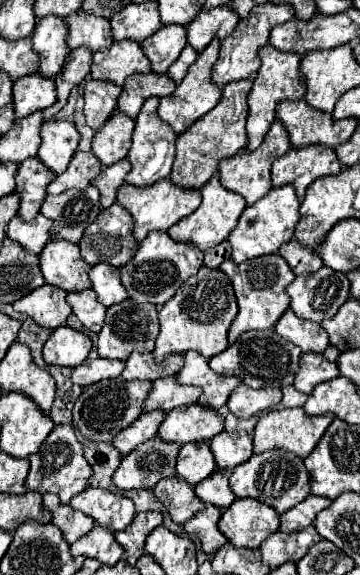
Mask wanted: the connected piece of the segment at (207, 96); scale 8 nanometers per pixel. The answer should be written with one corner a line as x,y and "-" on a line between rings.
213,39
197,57
197,61
189,67
189,73
185,75
185,79
177,85
175,93
171,97
161,97
161,105
159,105
159,117
163,121
167,121
175,133
183,133
189,125
193,125
199,117
203,117
207,111
211,111
219,99
221,99
221,87
217,87
211,79
211,69
217,61
219,55
219,39

